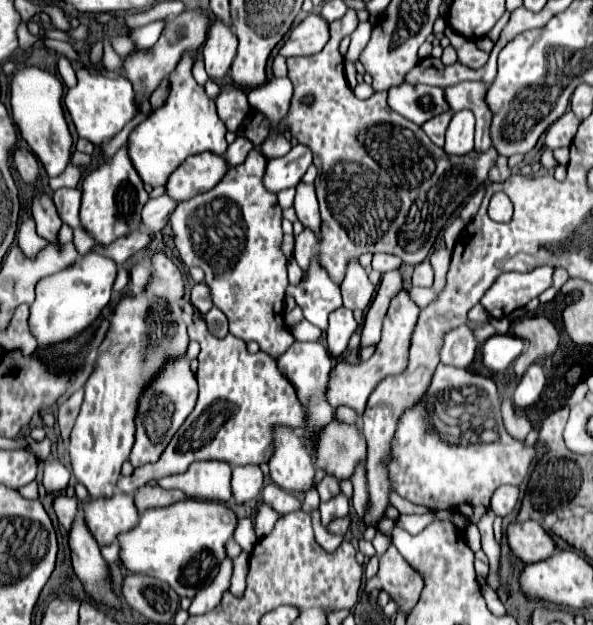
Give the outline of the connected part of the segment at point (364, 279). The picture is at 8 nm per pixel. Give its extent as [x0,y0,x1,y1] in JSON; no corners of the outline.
[340,262,376,310]

